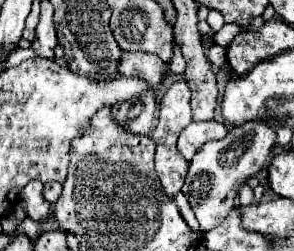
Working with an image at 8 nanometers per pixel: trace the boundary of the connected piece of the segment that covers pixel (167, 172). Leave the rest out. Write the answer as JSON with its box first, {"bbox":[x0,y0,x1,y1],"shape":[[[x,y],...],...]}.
{"bbox":[153,78,193,198],"shape":[[[179,78],[177,82],[171,84],[171,88],[167,90],[167,94],[161,98],[159,102],[159,120],[157,120],[157,126],[153,130],[153,140],[157,144],[157,150],[155,150],[155,170],[157,170],[157,176],[161,180],[161,186],[163,186],[163,192],[173,198],[181,186],[183,186],[183,178],[187,174],[187,166],[189,162],[179,154],[177,150],[177,138],[181,134],[181,130],[193,122],[193,116],[191,116],[191,106],[189,106],[189,100],[191,100],[191,90],[187,86],[187,82],[183,78]]]}

